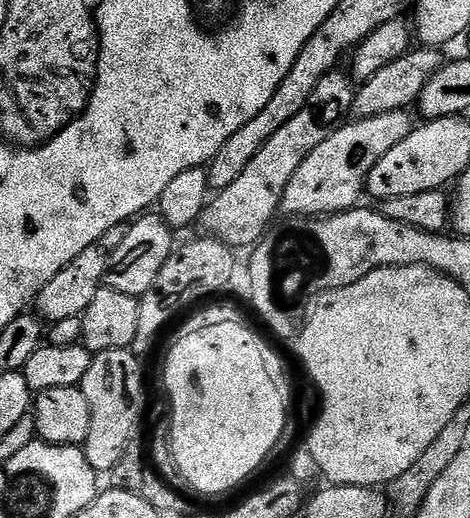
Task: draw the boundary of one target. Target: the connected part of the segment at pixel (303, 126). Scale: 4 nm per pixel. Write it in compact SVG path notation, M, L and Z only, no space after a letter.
M340 72L325 75L314 91L312 104L298 111L298 115L294 115L294 119L290 119L290 123L286 123L286 127L282 127L282 131L254 155L254 163L238 175L235 183L219 190L204 206L202 226L209 238L226 243L234 251L241 251L255 246L269 232L272 216L280 213L280 200L284 197L286 183L290 183L290 175L298 171L302 159L306 159L306 155L310 155L310 151L314 151L314 147L318 147L318 143L322 143L322 139L326 139L329 132L352 112L354 82L347 72Z

